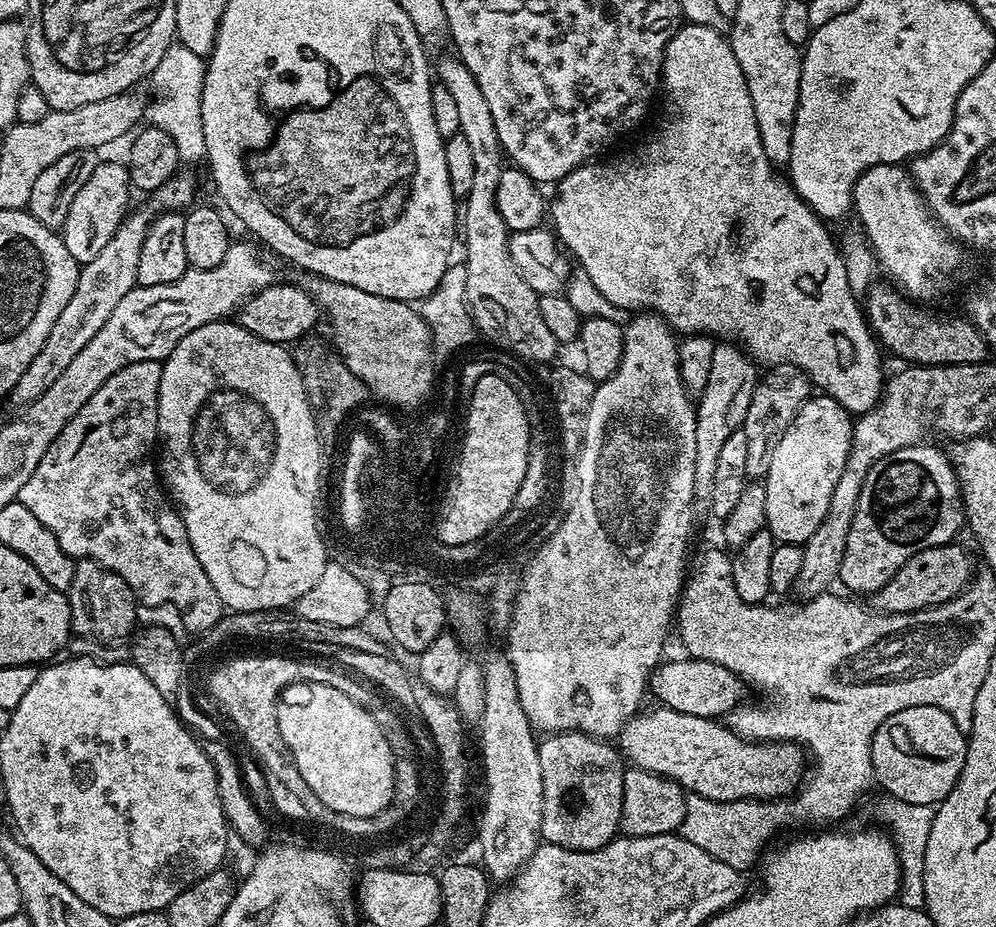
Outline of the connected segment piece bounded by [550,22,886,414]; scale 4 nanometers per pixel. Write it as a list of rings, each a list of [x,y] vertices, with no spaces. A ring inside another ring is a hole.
[[[689,22],[680,27],[664,48],[662,100],[663,96],[664,121],[657,126],[656,133],[645,142],[644,148],[638,149],[629,160],[612,161],[601,159],[599,162],[583,164],[582,167],[574,169],[570,174],[566,174],[566,178],[562,178],[555,185],[554,191],[556,191],[556,197],[554,197],[553,200],[551,197],[550,200],[550,224],[552,220],[553,225],[551,224],[551,227],[554,229],[555,235],[558,237],[561,245],[571,253],[578,267],[589,274],[591,281],[593,281],[594,286],[601,291],[602,296],[608,298],[614,306],[624,307],[629,310],[651,310],[655,315],[662,317],[662,319],[668,323],[669,328],[677,334],[703,334],[713,338],[719,338],[724,342],[739,341],[744,351],[752,357],[757,365],[763,366],[763,364],[772,364],[768,366],[787,366],[789,368],[794,368],[797,372],[807,376],[809,381],[811,381],[823,395],[834,398],[850,414],[869,412],[869,410],[880,401],[886,383],[886,372],[880,369],[881,349],[878,347],[876,337],[872,334],[872,329],[868,326],[868,321],[864,315],[864,310],[857,293],[852,292],[850,290],[850,282],[846,282],[844,257],[838,247],[837,241],[835,239],[832,241],[832,236],[828,233],[829,225],[821,220],[820,215],[797,194],[796,189],[792,187],[791,183],[789,183],[783,175],[781,175],[782,177],[776,176],[777,169],[766,158],[766,150],[762,150],[762,138],[758,134],[758,122],[754,119],[754,102],[750,102],[750,90],[746,90],[746,78],[742,74],[742,66],[738,66],[738,58],[734,58],[734,50],[732,49],[729,37],[722,33],[716,33],[707,26],[691,24]]]

